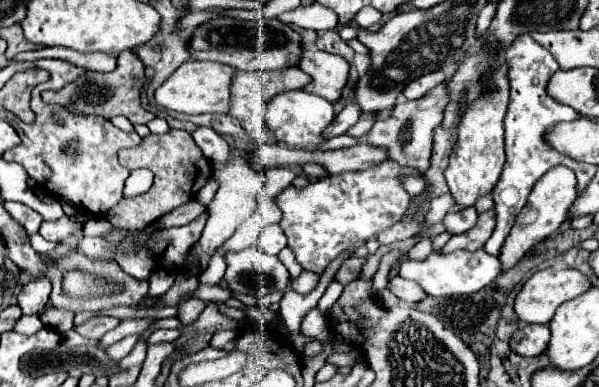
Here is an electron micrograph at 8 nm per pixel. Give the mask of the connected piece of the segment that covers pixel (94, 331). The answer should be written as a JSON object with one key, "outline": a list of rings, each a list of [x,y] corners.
{"outline":[[[104,316],[104,318],[92,318],[92,320],[88,320],[86,324],[78,326],[76,332],[78,332],[80,336],[88,338],[88,340],[100,340],[108,330],[112,330],[112,328],[116,328],[116,326],[118,326],[118,320],[116,320],[116,318]]]}

